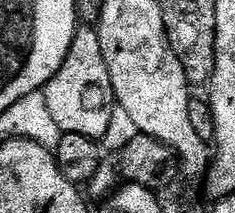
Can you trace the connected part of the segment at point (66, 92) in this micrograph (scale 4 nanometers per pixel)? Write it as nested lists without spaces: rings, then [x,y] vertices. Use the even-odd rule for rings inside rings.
[[[81,26],[71,40],[67,60],[55,72],[43,91],[47,108],[59,124],[62,134],[78,134],[94,140],[101,140],[111,125],[115,105],[111,72],[107,72],[107,60],[103,60],[103,44],[92,26]]]

